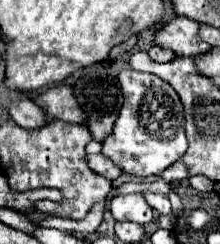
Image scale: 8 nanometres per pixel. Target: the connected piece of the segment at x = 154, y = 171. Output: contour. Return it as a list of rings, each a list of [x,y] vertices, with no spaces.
[[[124,68],[118,74],[118,82],[124,92],[124,106],[112,136],[102,142],[102,154],[132,176],[160,176],[168,166],[180,160],[188,148],[180,96],[162,78],[132,68]]]

